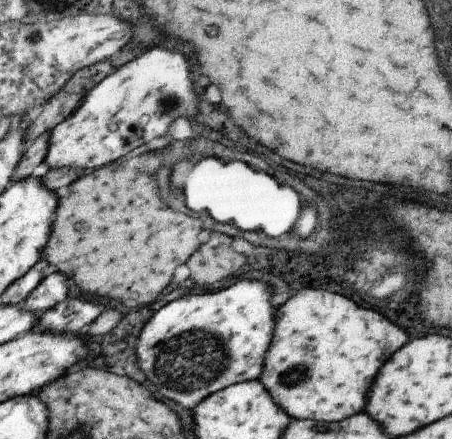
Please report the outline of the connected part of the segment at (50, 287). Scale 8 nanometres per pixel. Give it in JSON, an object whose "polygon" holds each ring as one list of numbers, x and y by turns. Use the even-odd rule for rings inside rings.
{"polygon":[[53,272,43,277,21,304,23,310,36,316,44,310,53,308,55,304,59,304,65,296,67,296,67,278,65,274]]}

